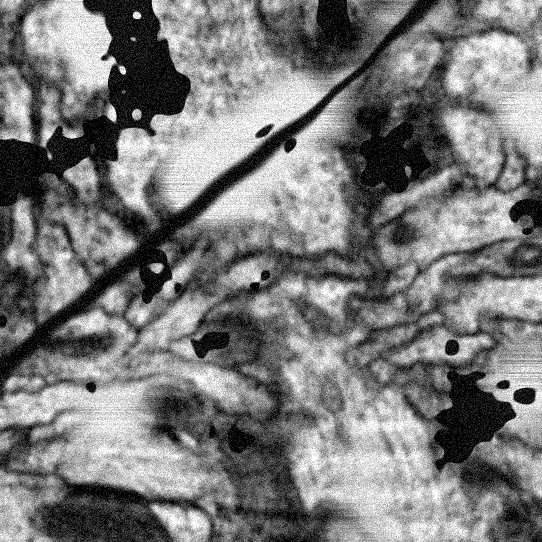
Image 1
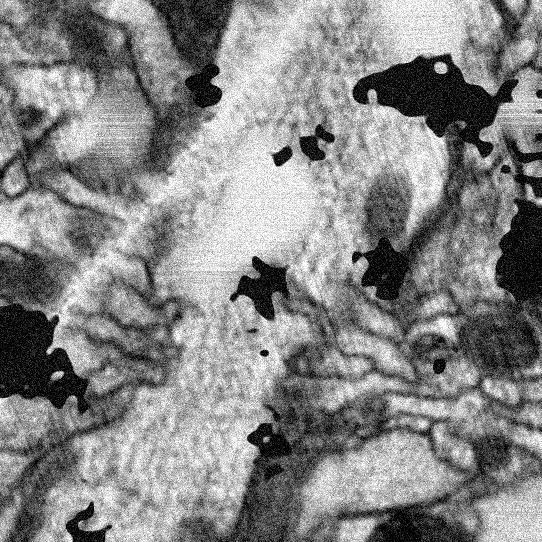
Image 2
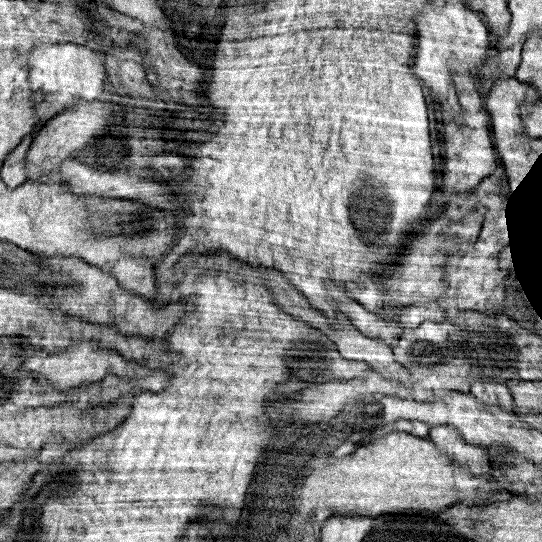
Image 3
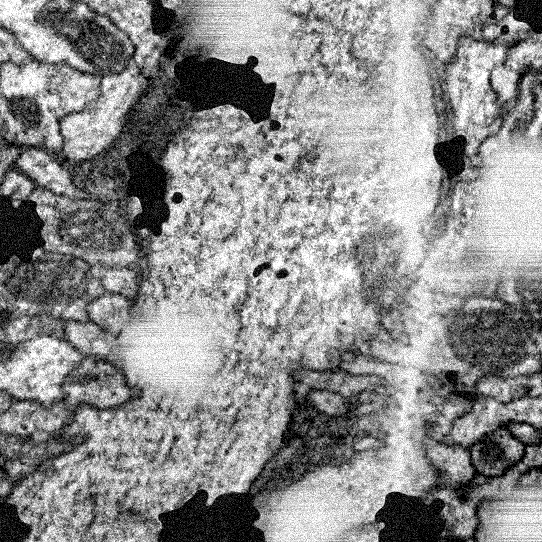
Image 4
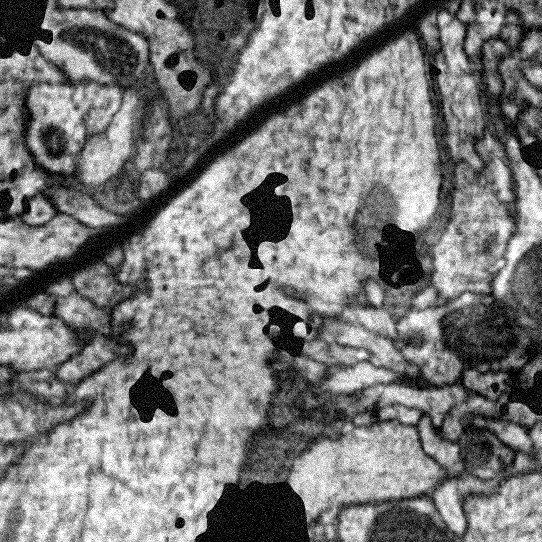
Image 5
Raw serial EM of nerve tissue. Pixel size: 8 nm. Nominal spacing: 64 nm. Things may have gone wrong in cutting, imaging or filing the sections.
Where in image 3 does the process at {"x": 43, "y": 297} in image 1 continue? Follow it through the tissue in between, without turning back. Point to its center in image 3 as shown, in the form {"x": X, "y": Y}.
{"x": 472, "y": 281}

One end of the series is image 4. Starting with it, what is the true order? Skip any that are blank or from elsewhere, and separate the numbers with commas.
4, 5, 2, 3, 1

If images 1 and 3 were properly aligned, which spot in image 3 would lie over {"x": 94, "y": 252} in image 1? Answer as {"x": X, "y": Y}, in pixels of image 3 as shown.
{"x": 454, "y": 246}

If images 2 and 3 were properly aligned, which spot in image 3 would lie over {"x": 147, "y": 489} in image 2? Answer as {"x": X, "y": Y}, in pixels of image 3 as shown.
{"x": 150, "y": 493}

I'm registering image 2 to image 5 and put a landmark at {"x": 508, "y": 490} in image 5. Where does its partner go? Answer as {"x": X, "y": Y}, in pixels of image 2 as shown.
{"x": 526, "y": 490}

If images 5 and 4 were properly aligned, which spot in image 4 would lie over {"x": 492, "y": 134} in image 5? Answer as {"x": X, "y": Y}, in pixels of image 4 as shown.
{"x": 505, "y": 138}

